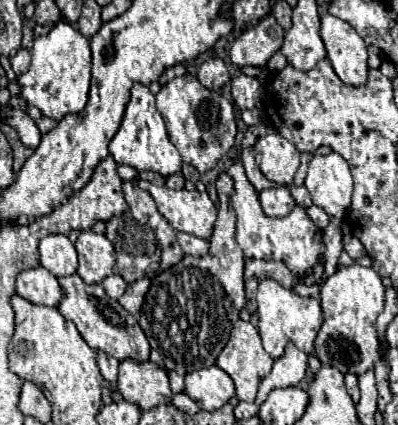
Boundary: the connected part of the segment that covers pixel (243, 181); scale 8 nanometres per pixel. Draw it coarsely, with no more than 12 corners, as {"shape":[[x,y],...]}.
{"shape":[[240,161],[236,241],[246,259],[284,261],[312,285],[324,267],[322,231],[302,207],[266,217]]}

